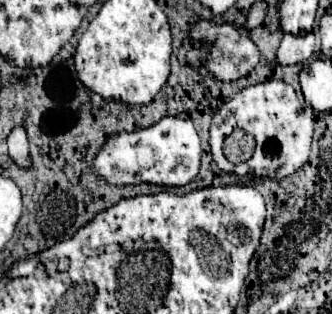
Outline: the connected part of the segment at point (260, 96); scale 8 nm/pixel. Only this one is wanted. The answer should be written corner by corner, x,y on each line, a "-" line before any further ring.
266,81
242,89
214,113
210,153
226,173
284,179
308,161
312,133
314,121
304,113
294,89
284,81

